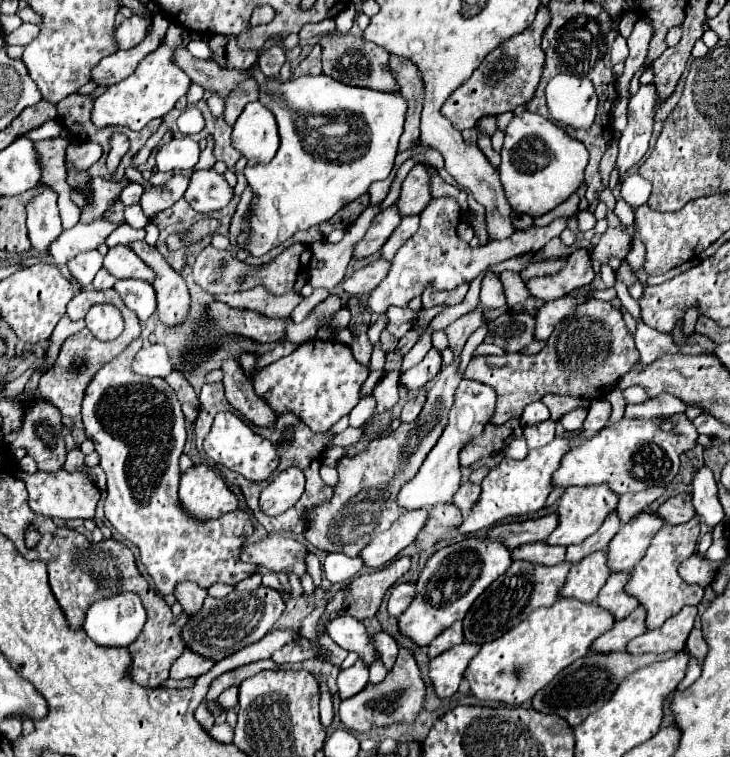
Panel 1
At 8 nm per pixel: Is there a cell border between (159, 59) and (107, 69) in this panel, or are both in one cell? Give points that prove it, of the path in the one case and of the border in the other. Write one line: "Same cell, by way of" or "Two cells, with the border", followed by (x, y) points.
Two cells, with the border (109, 86), (127, 79), (129, 75), (135, 72), (137, 65), (149, 53), (159, 48), (172, 22)

